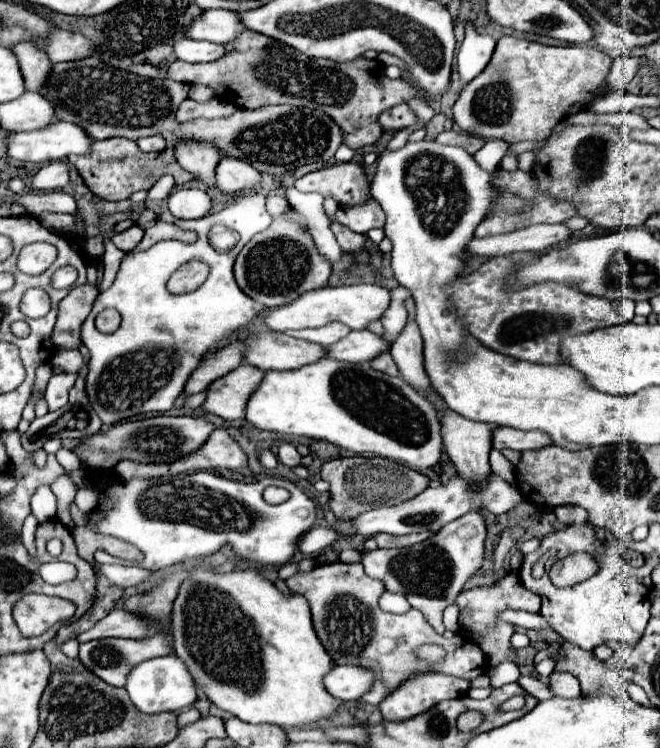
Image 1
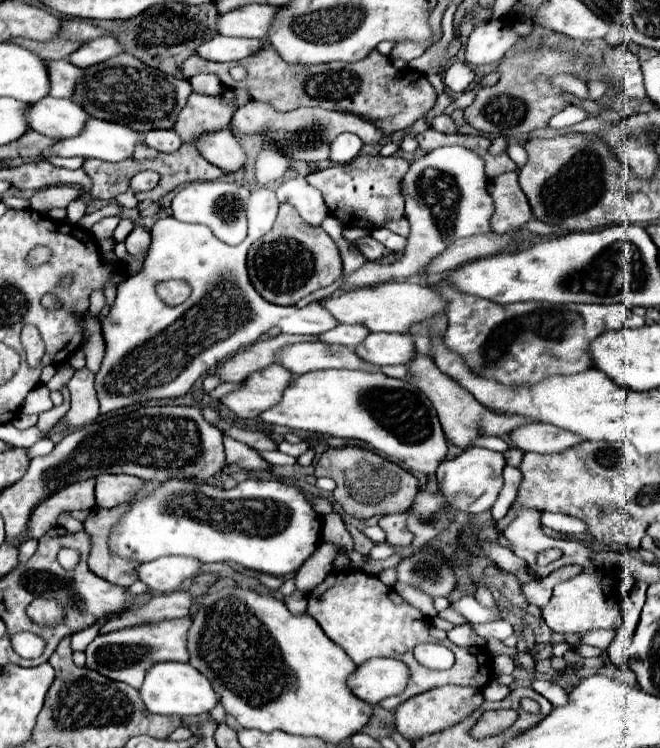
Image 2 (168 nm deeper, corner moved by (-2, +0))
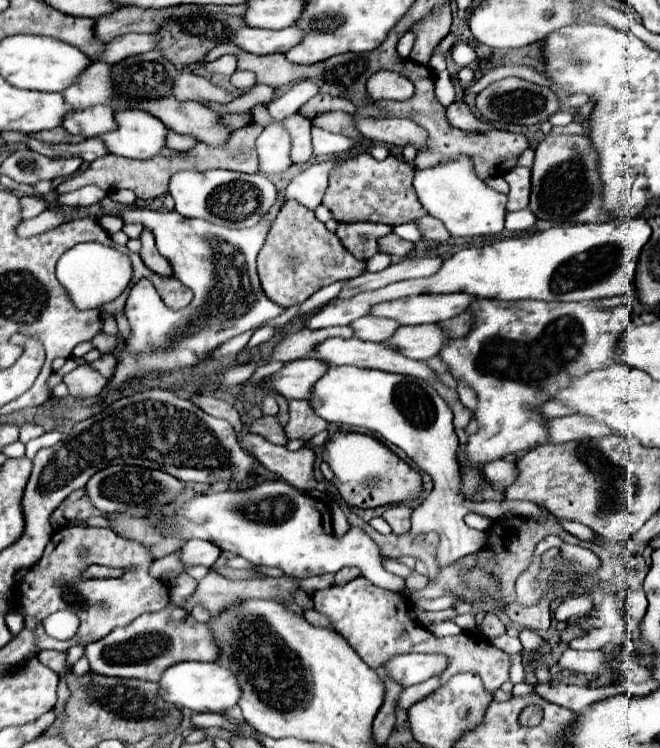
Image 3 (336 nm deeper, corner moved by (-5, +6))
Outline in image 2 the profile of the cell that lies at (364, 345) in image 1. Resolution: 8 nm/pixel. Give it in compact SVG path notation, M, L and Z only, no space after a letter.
M369 334L363 346L357 346L355 352L375 364L407 364L415 358L417 348L409 334Z

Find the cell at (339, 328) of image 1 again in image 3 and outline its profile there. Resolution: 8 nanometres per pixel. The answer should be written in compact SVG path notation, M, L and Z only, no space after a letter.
M362 316L350 324L356 338L368 340L368 342L382 342L394 334L398 328L398 322L388 318L376 318L376 316Z

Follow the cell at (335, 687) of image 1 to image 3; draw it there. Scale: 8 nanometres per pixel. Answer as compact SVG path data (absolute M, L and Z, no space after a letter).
M398 654L380 668L380 674L382 678L390 676L408 688L412 684L420 684L432 676L438 676L446 664L446 656L440 654Z

